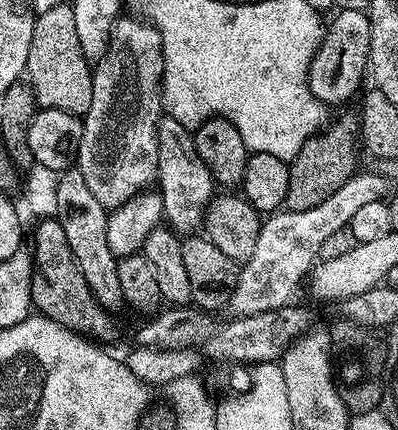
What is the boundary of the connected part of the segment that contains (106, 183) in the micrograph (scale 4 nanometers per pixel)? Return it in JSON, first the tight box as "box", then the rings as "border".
{"box":[76,17,164,212],"border":[[[143,17],[116,19],[110,32],[108,47],[101,58],[95,59],[92,71],[94,96],[90,100],[88,113],[83,115],[80,151],[76,153],[78,169],[86,179],[90,192],[111,212],[126,200],[140,193],[157,181],[158,175],[158,126],[162,117],[162,83],[164,81],[164,53],[160,33]]]}

